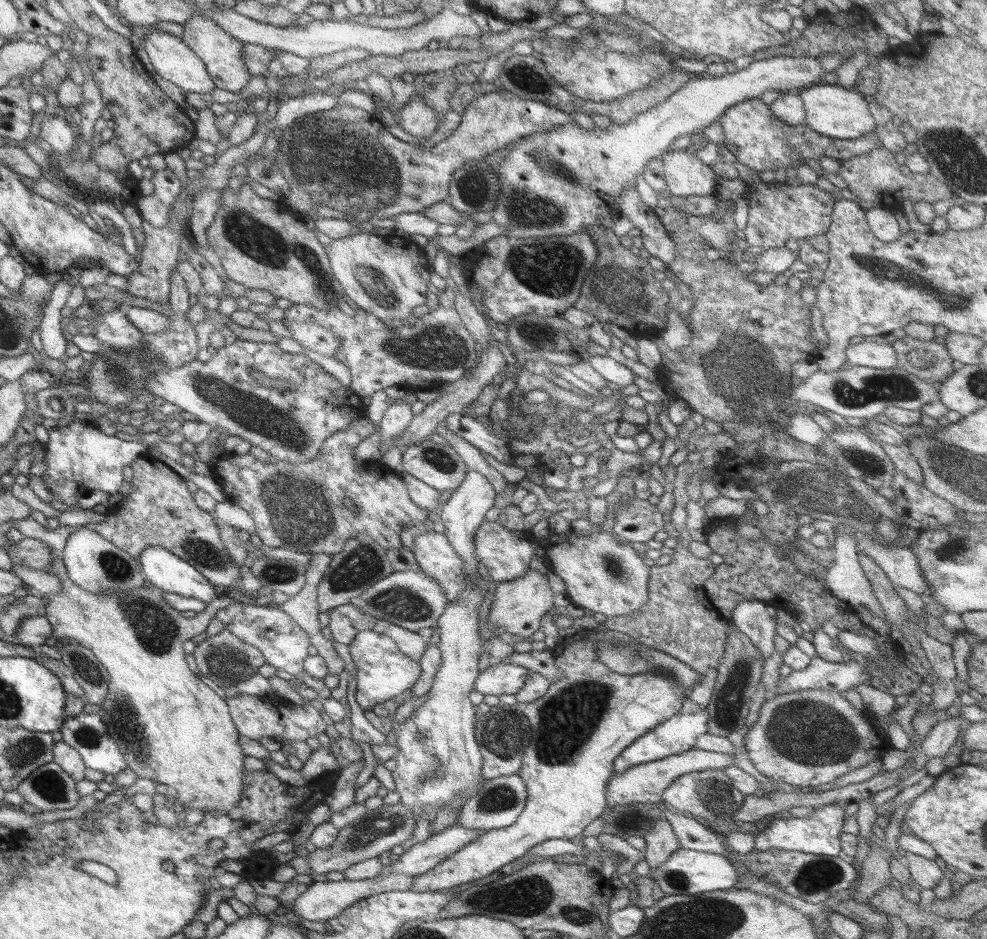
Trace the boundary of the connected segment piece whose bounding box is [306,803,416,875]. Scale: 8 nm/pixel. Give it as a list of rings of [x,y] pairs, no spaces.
[[[403,804],[382,805],[378,809],[367,811],[362,817],[342,827],[330,847],[316,848],[306,857],[312,874],[328,874],[328,872],[343,872],[349,866],[359,862],[377,858],[382,852],[402,845],[410,840],[415,826],[415,814]]]

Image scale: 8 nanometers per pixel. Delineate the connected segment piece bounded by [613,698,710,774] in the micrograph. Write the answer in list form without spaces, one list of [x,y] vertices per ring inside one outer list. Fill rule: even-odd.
[[[686,698],[686,701],[682,703],[682,709],[676,715],[661,722],[654,730],[637,738],[620,753],[618,759],[613,760],[614,773],[626,773],[630,768],[638,767],[648,762],[662,760],[667,758],[667,756],[694,749],[698,736],[708,733],[709,720],[710,716],[705,709],[698,707],[698,705]]]

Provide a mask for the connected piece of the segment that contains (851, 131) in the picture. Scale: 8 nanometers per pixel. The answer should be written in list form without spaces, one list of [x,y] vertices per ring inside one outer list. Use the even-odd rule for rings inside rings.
[[[815,84],[798,92],[805,108],[804,124],[828,138],[854,140],[859,136],[874,131],[877,124],[869,111],[869,103],[862,93],[838,84]]]

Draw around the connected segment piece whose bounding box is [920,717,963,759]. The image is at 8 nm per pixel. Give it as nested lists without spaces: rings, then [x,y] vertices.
[[[952,717],[946,722],[934,725],[928,736],[921,742],[920,750],[930,759],[945,755],[959,738],[962,721],[961,717]]]

